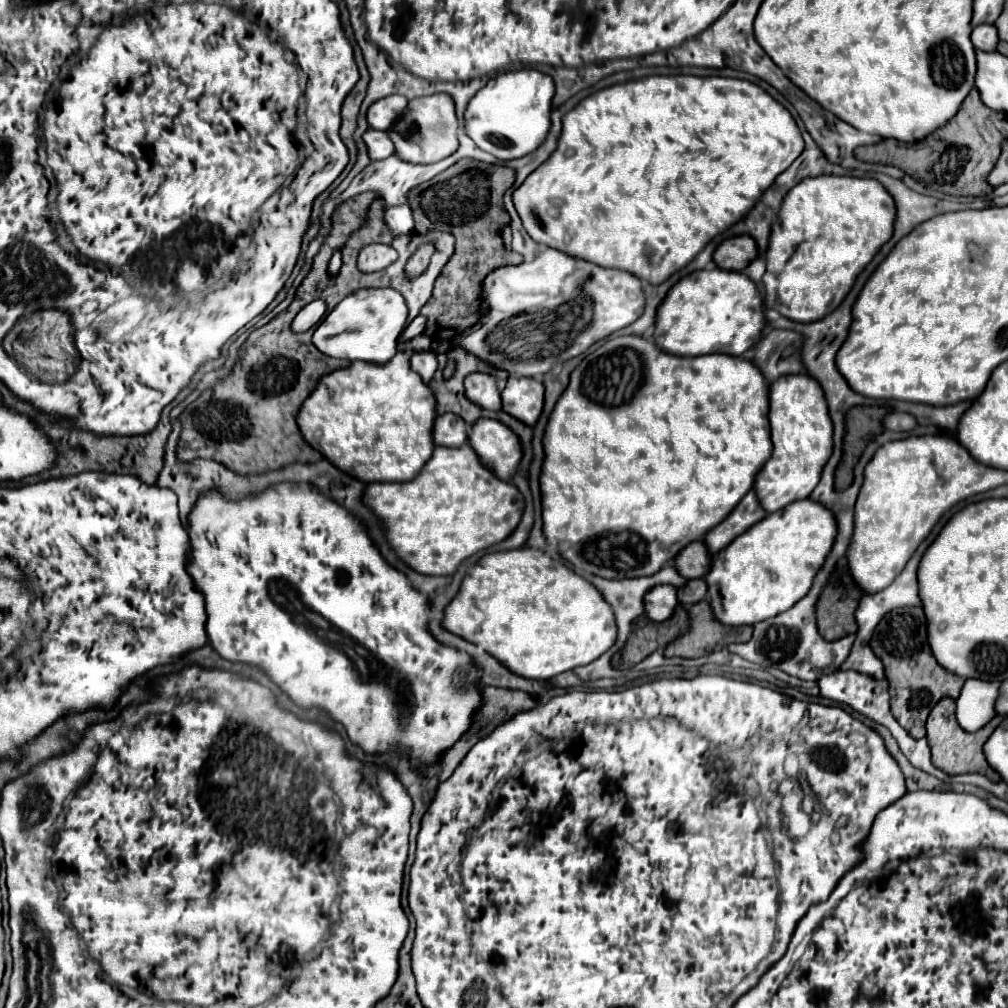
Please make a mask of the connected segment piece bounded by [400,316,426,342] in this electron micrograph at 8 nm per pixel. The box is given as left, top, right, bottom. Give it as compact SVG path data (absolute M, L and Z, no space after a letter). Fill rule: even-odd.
M416 316L416 318L406 326L406 330L402 330L402 334L400 334L400 342L408 342L408 340L412 340L414 336L422 334L424 326L426 326L426 320L420 318L420 316Z

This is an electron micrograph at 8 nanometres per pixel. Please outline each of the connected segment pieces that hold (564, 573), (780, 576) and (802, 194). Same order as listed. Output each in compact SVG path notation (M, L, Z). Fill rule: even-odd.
M528 546L484 554L464 576L458 594L444 610L442 624L494 656L510 672L530 680L550 680L566 670L590 664L616 642L614 614L598 590L562 562L552 560L542 550L528 550Z
M810 498L796 500L794 504L772 512L764 520L748 528L744 534L734 538L724 550L712 556L710 572L704 576L708 584L706 600L712 606L714 618L724 626L752 626L792 608L810 590L810 582L818 572L818 566L822 566L822 558L826 558L826 554L830 552L834 534L834 516L824 506L810 502Z
M852 176L804 178L784 196L778 218L772 224L766 250L766 272L762 276L764 304L794 322L816 322L824 318L850 292L856 276L874 258L880 246L890 240L892 224L894 200L890 200L890 194L886 194L880 182Z

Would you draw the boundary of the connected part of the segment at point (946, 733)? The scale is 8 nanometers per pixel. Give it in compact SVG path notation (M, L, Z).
M942 698L942 702L938 702L938 706L934 706L934 710L930 712L930 718L926 722L926 738L928 738L928 744L932 748L934 766L938 766L942 772L946 772L950 776L966 774L966 772L978 772L978 774L988 776L992 782L998 782L1000 774L994 772L994 768L986 762L986 758L982 754L982 746L988 740L988 736L996 730L1000 720L1002 720L1000 716L994 716L980 730L966 732L966 730L962 730L962 726L956 720L956 702L952 698Z

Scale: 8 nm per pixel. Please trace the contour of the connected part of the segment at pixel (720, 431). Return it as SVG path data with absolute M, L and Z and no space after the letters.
M640 336L612 338L594 352L590 352L570 374L570 382L558 398L544 432L544 462L540 472L540 496L542 496L542 532L544 538L558 548L574 568L586 570L606 580L624 580L652 576L664 564L668 564L686 544L702 540L702 536L724 520L746 492L752 490L754 476L772 454L770 426L768 426L768 388L762 382L762 374L754 370L754 364L740 356L708 354L696 358L670 356L662 352L652 340Z

